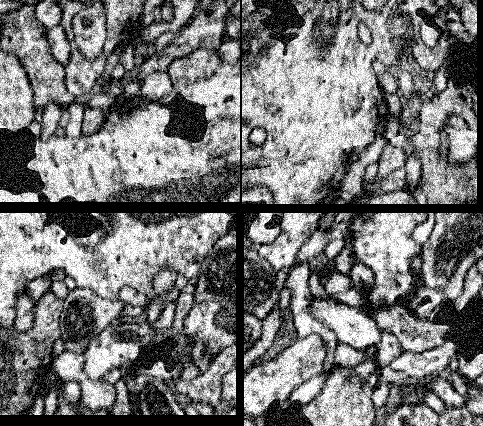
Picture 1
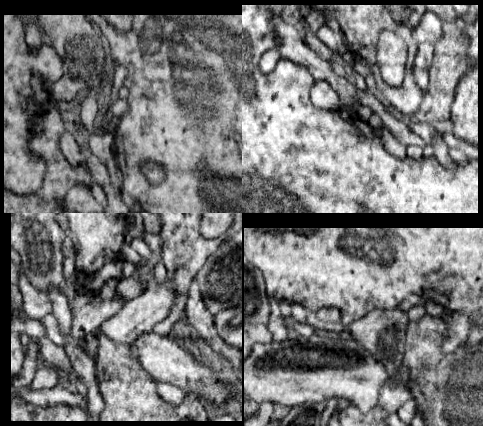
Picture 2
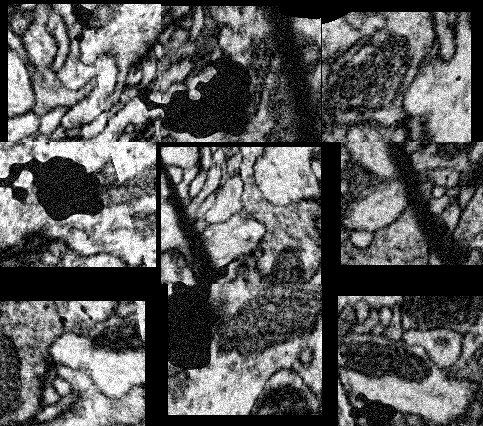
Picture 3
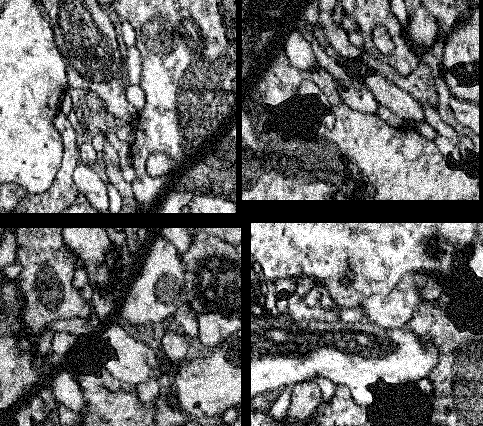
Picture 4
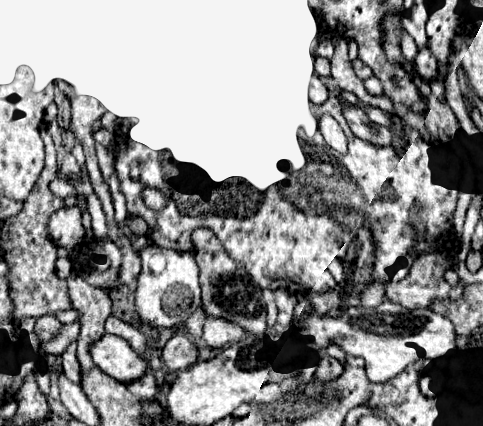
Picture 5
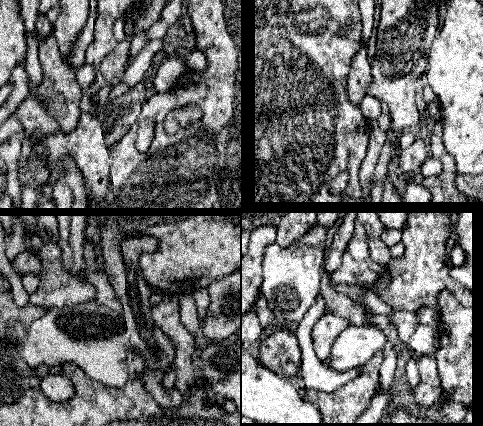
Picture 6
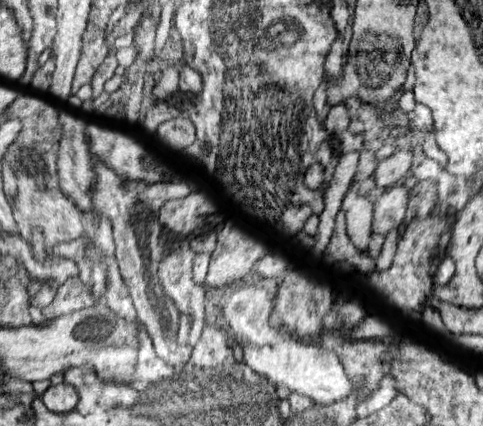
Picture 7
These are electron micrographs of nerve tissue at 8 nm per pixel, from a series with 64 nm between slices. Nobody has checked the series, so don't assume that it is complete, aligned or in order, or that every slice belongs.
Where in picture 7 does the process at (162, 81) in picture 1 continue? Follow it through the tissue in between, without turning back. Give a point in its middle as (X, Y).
(169, 79)

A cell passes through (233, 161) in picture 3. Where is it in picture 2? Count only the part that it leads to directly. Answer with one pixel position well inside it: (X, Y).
(70, 147)

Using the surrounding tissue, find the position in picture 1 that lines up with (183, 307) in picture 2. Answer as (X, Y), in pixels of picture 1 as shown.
(287, 304)

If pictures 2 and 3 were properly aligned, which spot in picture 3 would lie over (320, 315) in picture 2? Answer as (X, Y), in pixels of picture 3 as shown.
(352, 316)

